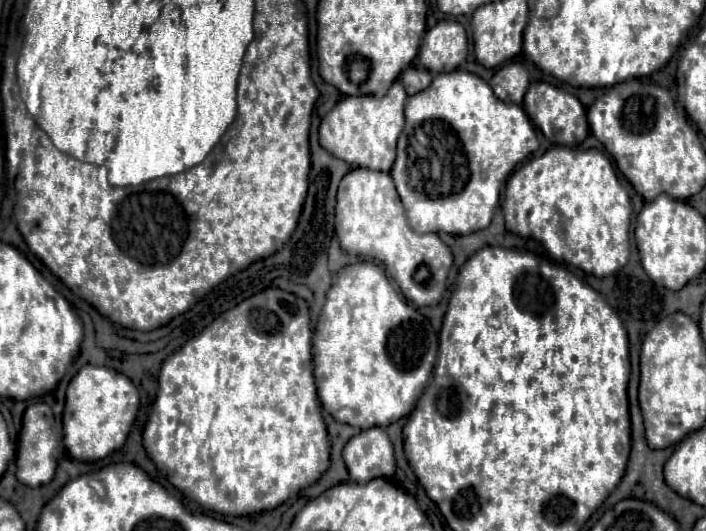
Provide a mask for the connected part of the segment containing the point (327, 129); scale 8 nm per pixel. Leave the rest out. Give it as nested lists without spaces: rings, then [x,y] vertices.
[[[399,81],[391,85],[387,95],[371,97],[343,97],[321,121],[319,143],[331,155],[347,161],[351,167],[367,167],[375,171],[391,171],[395,161],[395,147],[399,133],[405,125],[403,107],[407,101],[407,93]]]

